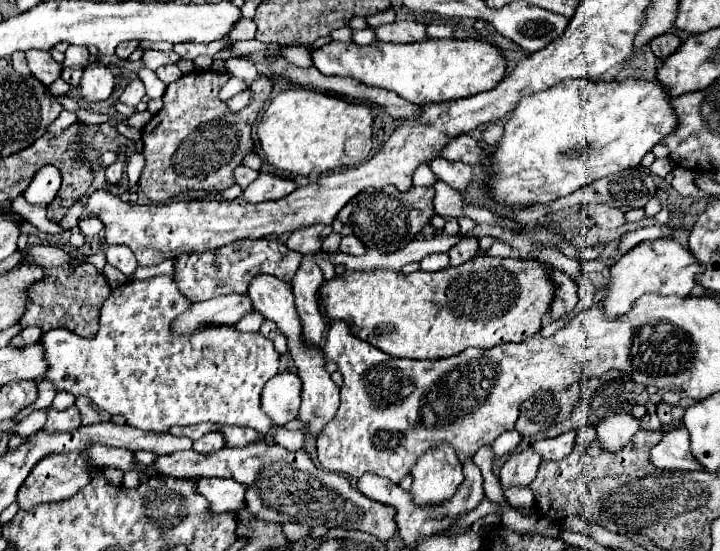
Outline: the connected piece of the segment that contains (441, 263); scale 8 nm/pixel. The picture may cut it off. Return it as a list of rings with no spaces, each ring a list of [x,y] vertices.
[[[430,254],[420,262],[420,266],[422,266],[422,270],[438,272],[438,270],[444,270],[448,266],[448,262],[450,262],[450,258],[446,254]]]

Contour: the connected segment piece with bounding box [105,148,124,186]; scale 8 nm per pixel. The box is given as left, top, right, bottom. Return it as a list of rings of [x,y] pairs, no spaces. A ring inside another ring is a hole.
[[[124,148],[120,150],[120,160],[114,162],[112,166],[108,166],[105,171],[110,186],[116,186],[116,184],[120,182],[120,178],[122,178],[122,170],[124,170]]]

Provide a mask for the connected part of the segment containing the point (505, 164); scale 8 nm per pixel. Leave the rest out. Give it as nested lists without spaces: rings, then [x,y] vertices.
[[[564,80],[544,92],[522,98],[510,120],[504,126],[504,136],[492,154],[492,168],[498,174],[488,174],[490,192],[498,204],[546,204],[550,200],[568,196],[578,188],[592,184],[608,174],[618,174],[628,168],[636,168],[640,160],[676,130],[676,110],[668,88],[658,80]]]

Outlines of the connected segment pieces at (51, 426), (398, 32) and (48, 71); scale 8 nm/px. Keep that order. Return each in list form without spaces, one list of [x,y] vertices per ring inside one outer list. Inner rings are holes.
[[[70,406],[66,410],[48,408],[48,422],[44,426],[46,432],[72,432],[80,426],[80,412],[76,406]]]
[[[392,22],[378,28],[372,28],[378,42],[416,42],[426,40],[426,26],[420,22]]]
[[[28,50],[26,62],[30,72],[46,86],[50,86],[62,74],[62,66],[46,50]]]

